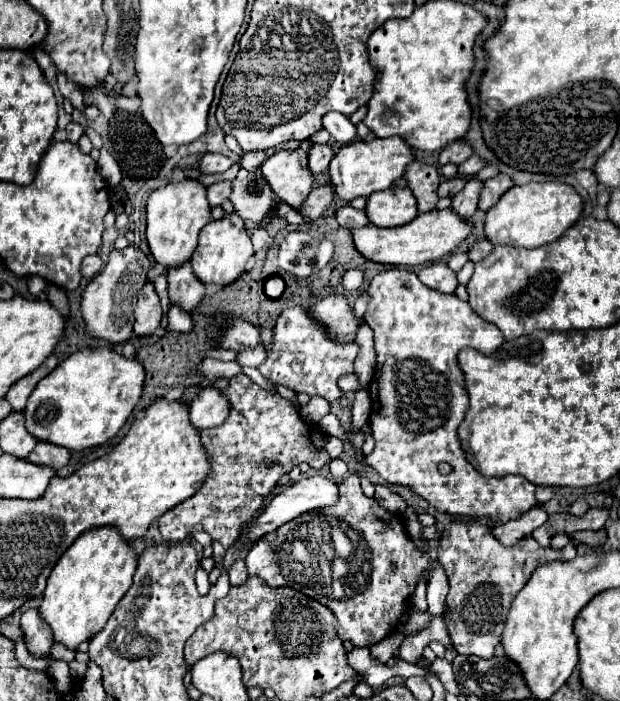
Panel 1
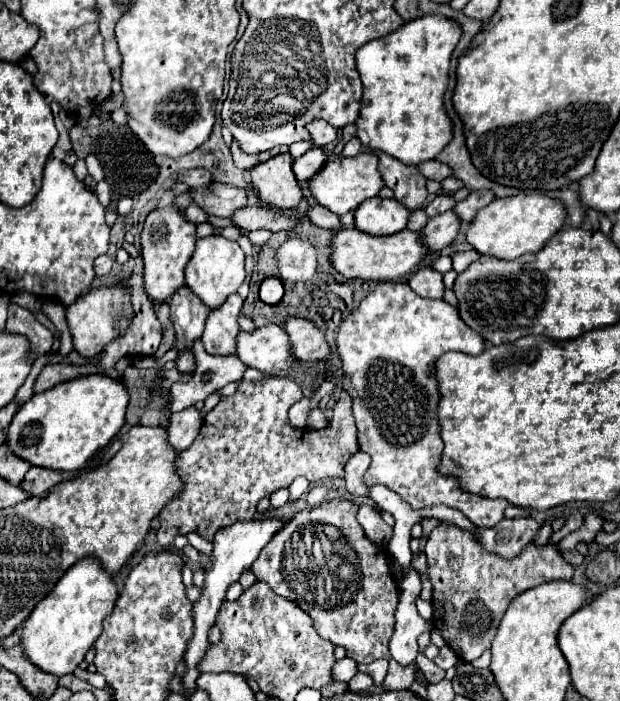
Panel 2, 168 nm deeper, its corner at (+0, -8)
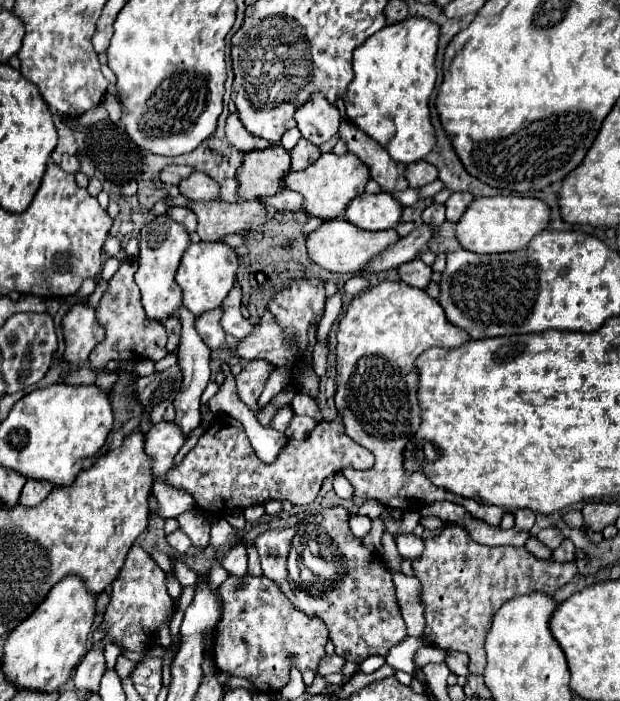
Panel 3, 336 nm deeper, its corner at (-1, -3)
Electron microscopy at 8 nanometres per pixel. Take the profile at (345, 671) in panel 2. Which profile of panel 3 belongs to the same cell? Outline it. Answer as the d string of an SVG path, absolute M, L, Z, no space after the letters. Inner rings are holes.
M334 653L334 655L328 655L328 657L322 659L322 663L320 663L320 667L318 667L318 673L320 673L320 675L338 673L338 671L342 671L344 663L346 663L346 659L340 659L336 653Z

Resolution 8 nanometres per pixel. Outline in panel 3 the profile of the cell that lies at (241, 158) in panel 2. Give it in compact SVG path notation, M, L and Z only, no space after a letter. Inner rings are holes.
M236 113L226 119L226 139L228 139L230 145L234 145L242 153L258 151L258 149L266 149L266 147L272 147L274 145L274 143L268 143L266 139L260 139L260 137L250 135L244 129L244 125L238 121L238 115Z

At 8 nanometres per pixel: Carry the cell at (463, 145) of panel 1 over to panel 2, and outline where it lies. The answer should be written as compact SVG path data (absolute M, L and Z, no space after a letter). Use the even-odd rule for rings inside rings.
M429 160L429 162L423 162L417 166L419 172L427 178L427 180L443 180L447 176L451 176L451 168L447 164L441 164L437 160Z

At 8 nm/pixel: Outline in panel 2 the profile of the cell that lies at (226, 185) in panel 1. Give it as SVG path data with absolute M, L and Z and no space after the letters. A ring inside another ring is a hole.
M191 204L187 210L183 210L183 218L193 224L201 224L201 222L205 222L207 212L201 212L201 208L195 208L195 204Z

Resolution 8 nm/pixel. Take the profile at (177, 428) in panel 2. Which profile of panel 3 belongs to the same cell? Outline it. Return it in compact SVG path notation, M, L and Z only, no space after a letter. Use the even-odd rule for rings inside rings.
M160 421L146 433L146 451L152 457L156 477L164 477L174 465L176 453L182 449L186 437L174 421Z

